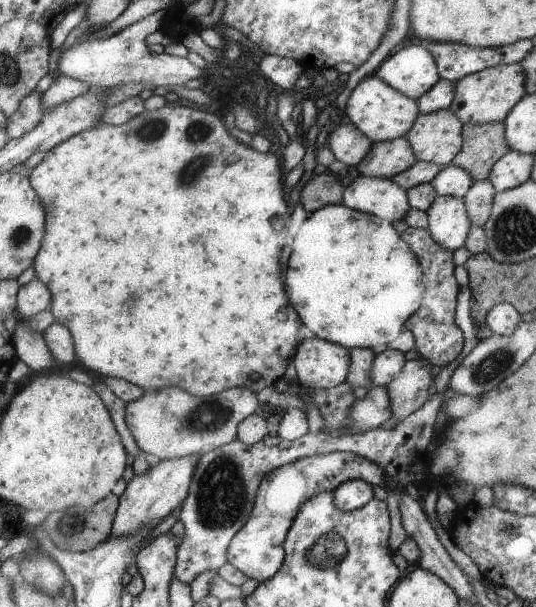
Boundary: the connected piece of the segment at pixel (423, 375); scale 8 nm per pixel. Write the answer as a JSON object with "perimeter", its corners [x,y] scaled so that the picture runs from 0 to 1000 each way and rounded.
{"perimeter":[[[791,588],[757,596],[746,618],[724,634],[737,690],[748,695],[800,659],[810,621],[806,605]]]}

